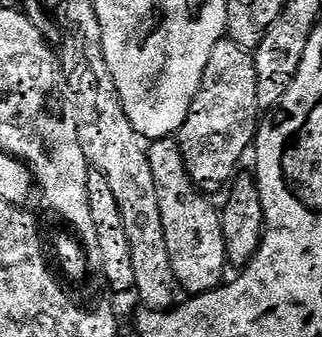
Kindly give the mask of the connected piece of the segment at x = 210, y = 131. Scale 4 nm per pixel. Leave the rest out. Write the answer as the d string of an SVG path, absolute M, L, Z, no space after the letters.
M228 36L221 38L219 44L215 44L215 52L211 52L211 60L207 60L207 68L203 72L199 92L191 104L191 112L187 112L187 120L175 135L179 148L183 152L183 164L198 187L221 185L224 187L238 173L237 165L240 164L241 157L248 150L250 153L254 145L262 110L259 104L259 88L253 54L246 47L240 46L234 38Z

